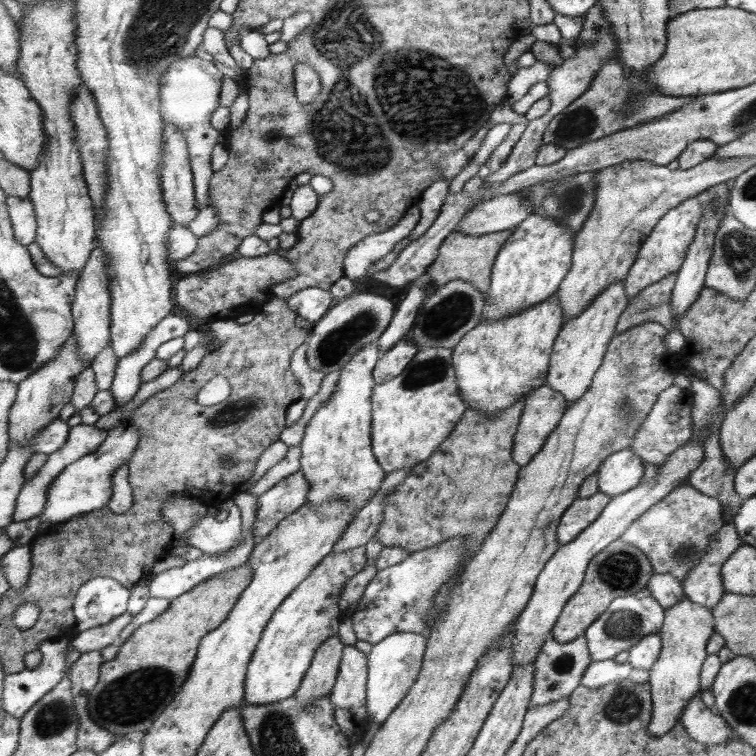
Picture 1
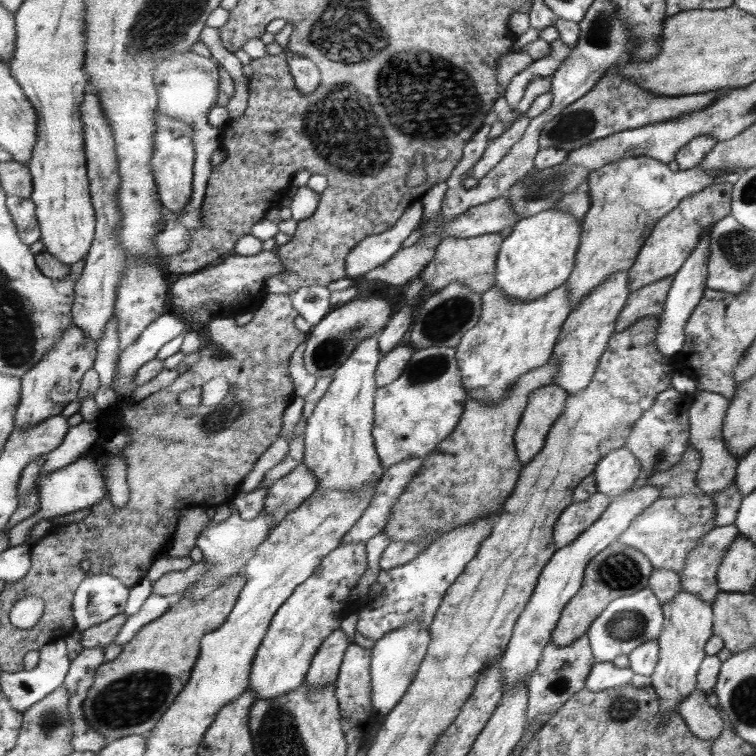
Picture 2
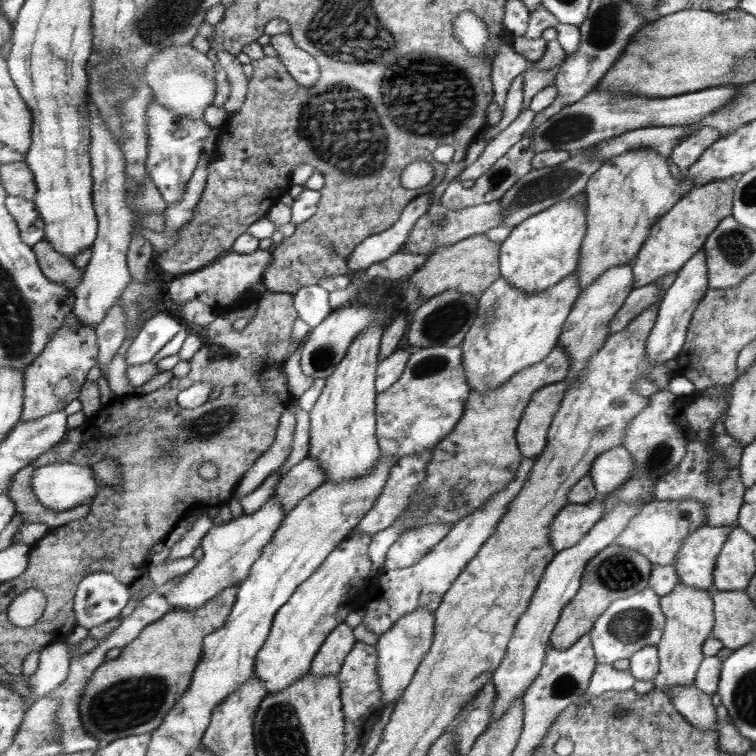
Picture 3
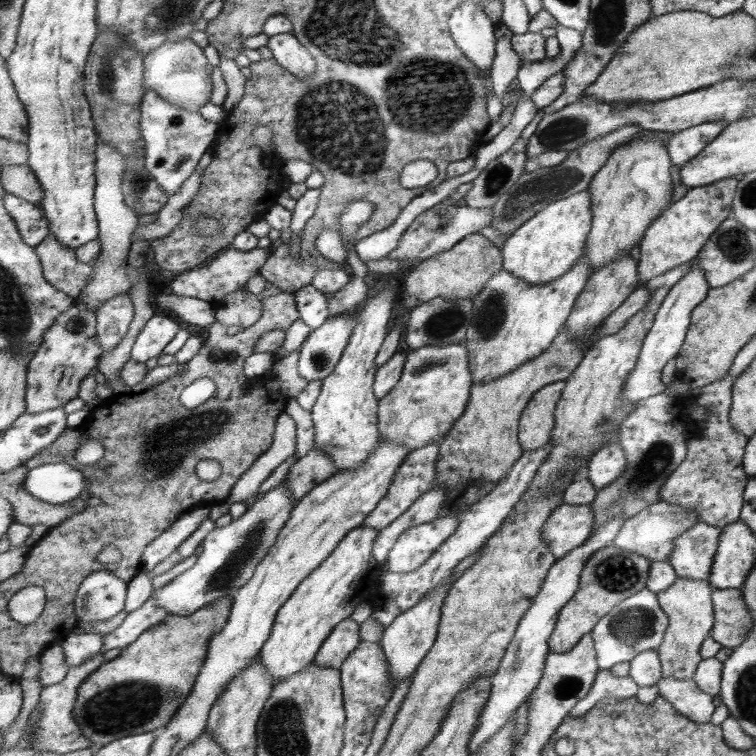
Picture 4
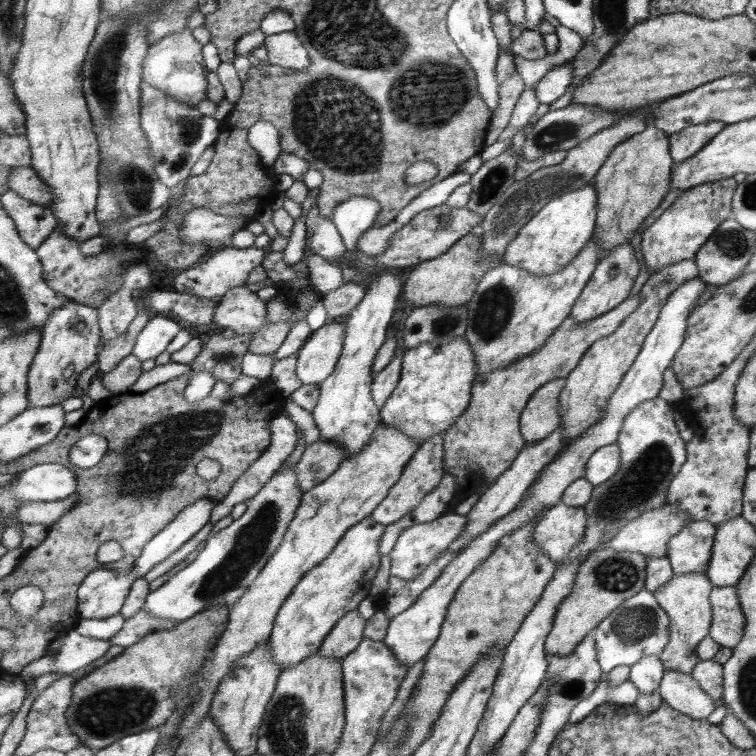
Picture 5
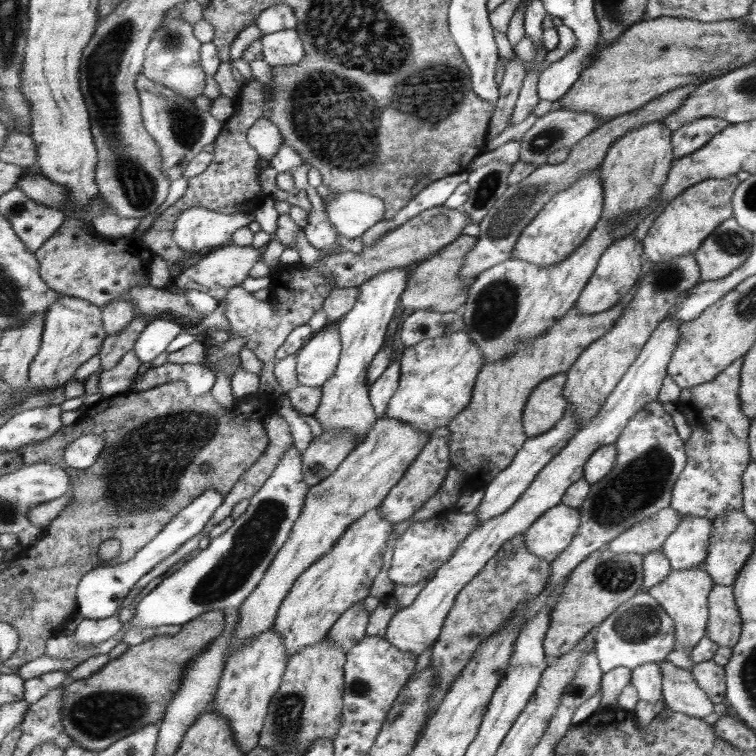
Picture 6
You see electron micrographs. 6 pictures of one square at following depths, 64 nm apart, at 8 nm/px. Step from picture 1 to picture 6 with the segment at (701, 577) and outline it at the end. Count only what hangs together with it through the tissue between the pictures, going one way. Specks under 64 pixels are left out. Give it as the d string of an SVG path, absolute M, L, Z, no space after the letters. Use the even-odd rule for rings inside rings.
M681 515L675 530L661 544L660 552L673 570L700 566L705 559L711 521Z

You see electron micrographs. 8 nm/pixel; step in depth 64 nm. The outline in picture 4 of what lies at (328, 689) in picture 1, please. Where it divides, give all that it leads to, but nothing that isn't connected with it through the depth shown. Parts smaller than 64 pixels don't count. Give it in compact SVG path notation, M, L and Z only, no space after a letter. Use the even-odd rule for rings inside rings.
M347 618L341 622L327 641L321 645L317 653L316 662L321 667L335 667L341 669L345 659L361 644L361 624L353 618Z

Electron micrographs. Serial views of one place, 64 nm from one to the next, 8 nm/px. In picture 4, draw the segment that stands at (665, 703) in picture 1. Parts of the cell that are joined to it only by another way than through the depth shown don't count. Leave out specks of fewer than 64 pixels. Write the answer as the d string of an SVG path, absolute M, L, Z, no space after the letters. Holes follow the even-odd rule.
M676 577L667 589L657 593L659 609L667 616L668 626L665 628L661 644L656 653L660 662L661 677L675 679L691 679L701 661L699 647L707 637L713 625L712 604L710 594L713 587L708 581Z

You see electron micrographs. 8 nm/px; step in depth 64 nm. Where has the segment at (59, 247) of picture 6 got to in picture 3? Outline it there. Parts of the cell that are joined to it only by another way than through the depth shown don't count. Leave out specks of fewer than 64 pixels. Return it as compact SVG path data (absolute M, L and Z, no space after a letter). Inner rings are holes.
M45 238L33 246L33 250L36 250L41 270L51 281L67 286L72 292L83 281L86 269L75 266L73 259L69 255L57 251L49 239Z

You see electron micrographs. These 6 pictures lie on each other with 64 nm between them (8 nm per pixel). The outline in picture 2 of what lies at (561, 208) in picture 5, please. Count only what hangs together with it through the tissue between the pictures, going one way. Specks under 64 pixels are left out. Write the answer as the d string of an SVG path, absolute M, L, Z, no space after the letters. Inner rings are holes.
M561 207L517 221L498 256L497 287L513 299L533 301L565 285L576 266L582 232L581 221Z

